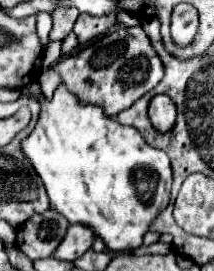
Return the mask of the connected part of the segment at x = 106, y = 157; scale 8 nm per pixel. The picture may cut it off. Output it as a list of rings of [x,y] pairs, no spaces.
[[[37,82],[25,86],[21,90],[21,96],[37,100],[41,106],[35,130],[27,138],[23,138],[21,150],[43,180],[51,208],[63,214],[71,224],[81,222],[91,226],[95,234],[105,240],[107,250],[111,252],[139,248],[151,220],[169,202],[169,190],[173,182],[169,156],[163,150],[149,146],[133,126],[123,126],[115,118],[107,116],[101,106],[81,102],[81,98],[71,94],[63,84],[59,84],[51,98],[41,92],[41,86]]]

